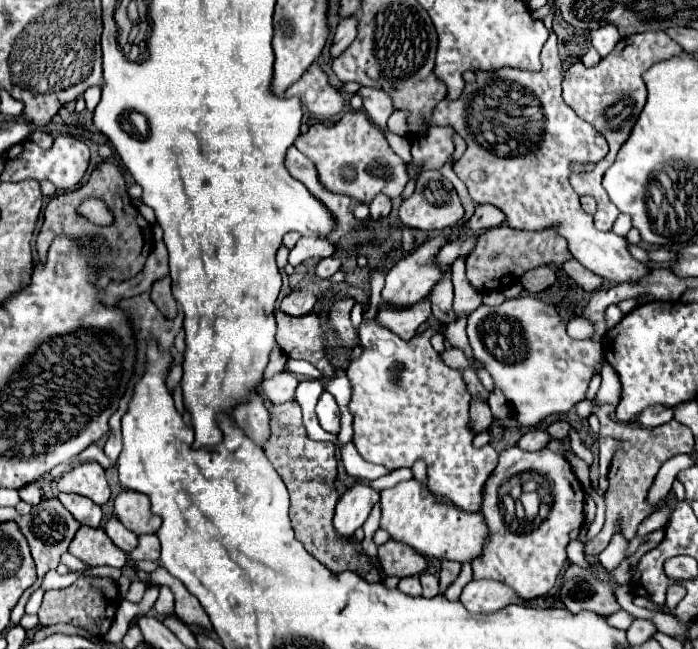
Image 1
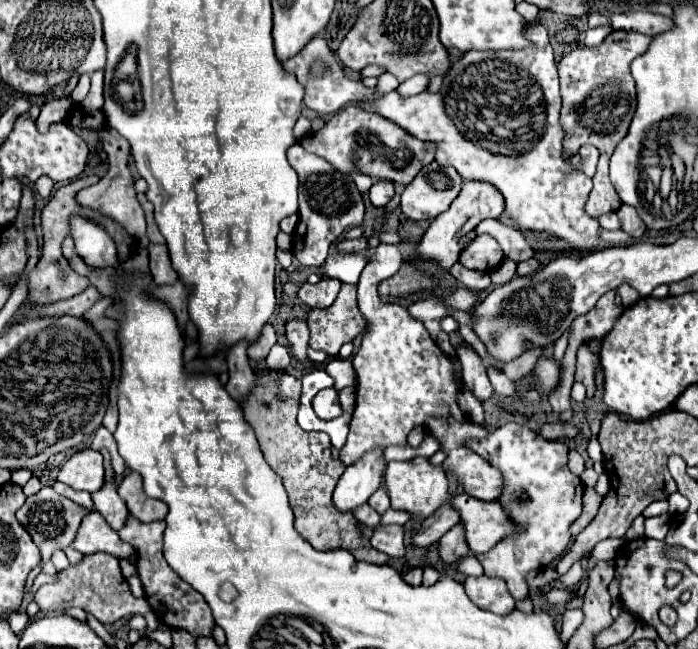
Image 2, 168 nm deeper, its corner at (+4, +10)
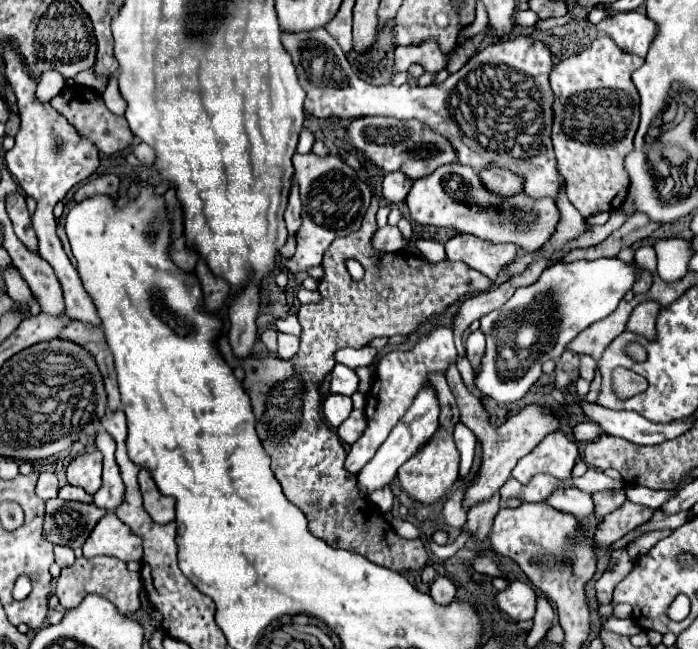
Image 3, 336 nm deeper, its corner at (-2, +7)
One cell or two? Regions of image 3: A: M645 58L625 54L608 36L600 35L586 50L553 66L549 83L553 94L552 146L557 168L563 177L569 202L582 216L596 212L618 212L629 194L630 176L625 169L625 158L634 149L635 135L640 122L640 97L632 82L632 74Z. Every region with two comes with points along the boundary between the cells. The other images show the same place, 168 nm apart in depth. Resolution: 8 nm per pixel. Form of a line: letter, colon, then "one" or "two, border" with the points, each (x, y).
A: one

